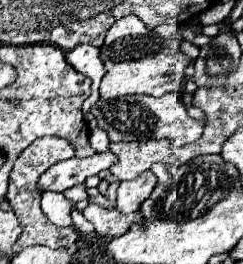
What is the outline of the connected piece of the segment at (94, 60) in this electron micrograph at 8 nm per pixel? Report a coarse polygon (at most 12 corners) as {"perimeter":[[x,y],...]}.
{"perimeter":[[90,44],[66,52],[66,62],[92,80],[82,105],[88,113],[100,98],[106,70],[98,48]]}

